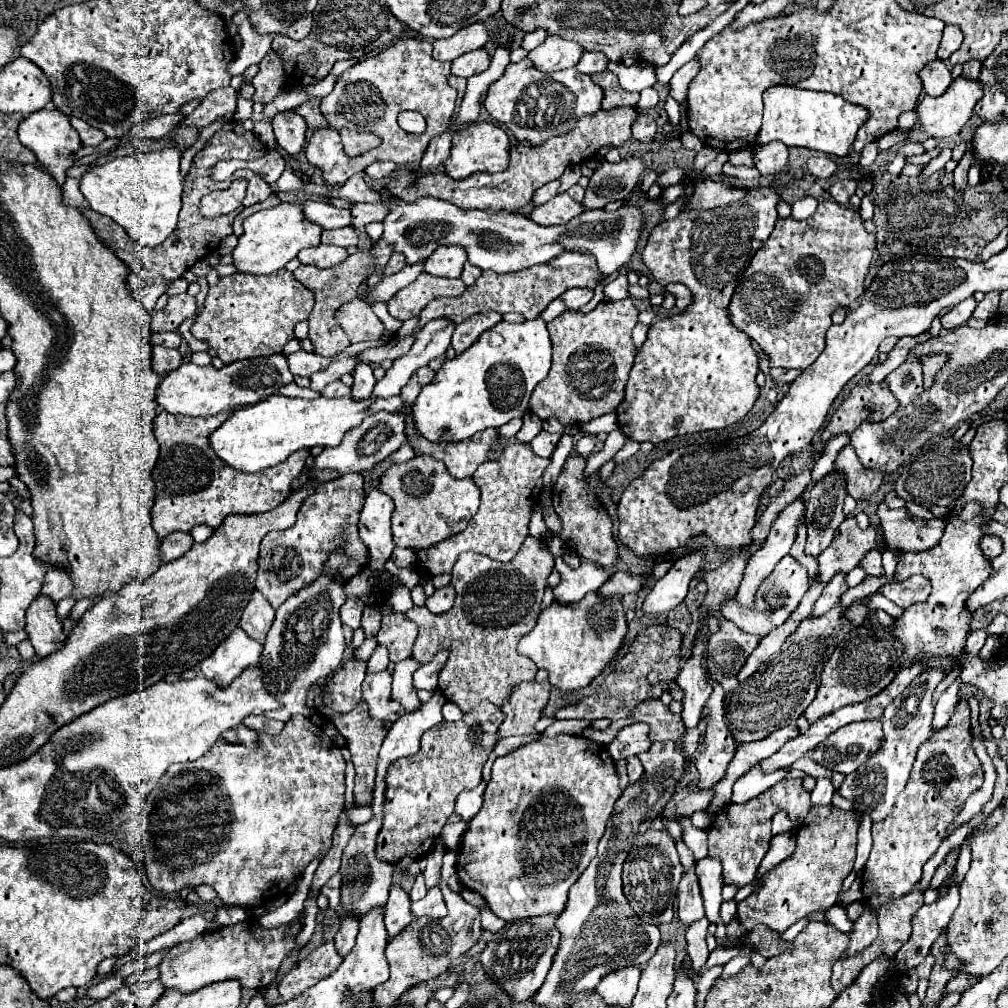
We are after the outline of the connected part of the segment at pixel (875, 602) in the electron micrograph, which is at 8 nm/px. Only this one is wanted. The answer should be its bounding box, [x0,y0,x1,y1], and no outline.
[861,593,901,617]

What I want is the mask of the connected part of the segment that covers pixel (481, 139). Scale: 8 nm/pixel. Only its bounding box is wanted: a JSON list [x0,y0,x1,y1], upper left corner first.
[443,123,509,179]

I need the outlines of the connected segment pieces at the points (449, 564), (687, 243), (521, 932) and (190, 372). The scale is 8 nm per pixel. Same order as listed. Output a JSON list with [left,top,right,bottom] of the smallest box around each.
[[415,443,551,575],[617,181,779,445],[481,915,559,1003],[157,355,293,417]]

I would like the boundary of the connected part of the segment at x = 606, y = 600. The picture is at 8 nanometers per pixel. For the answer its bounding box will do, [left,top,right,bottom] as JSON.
[517,593,625,691]

